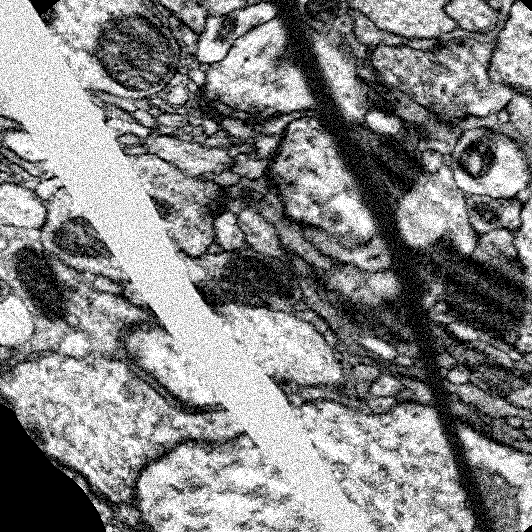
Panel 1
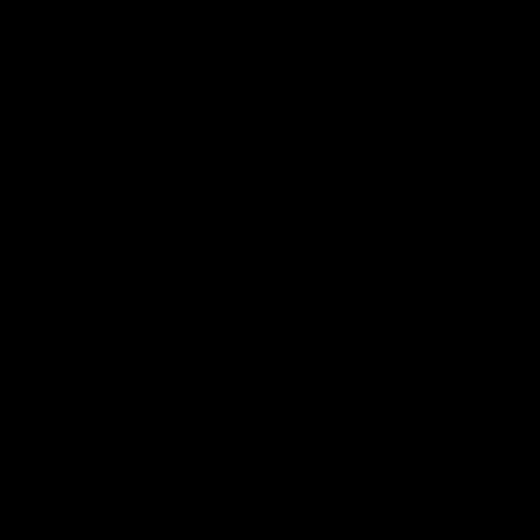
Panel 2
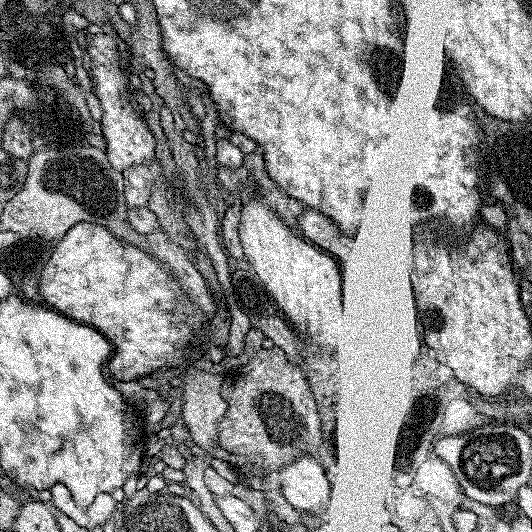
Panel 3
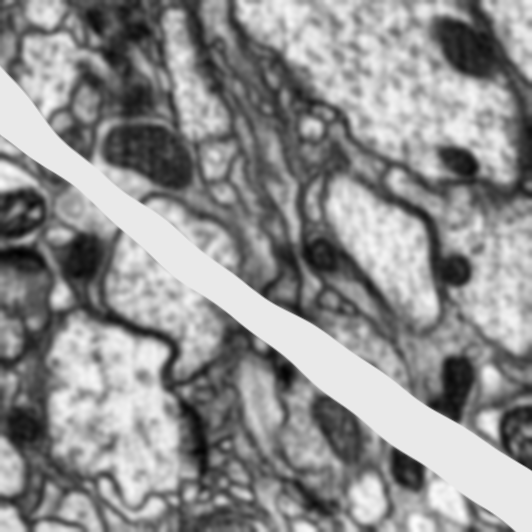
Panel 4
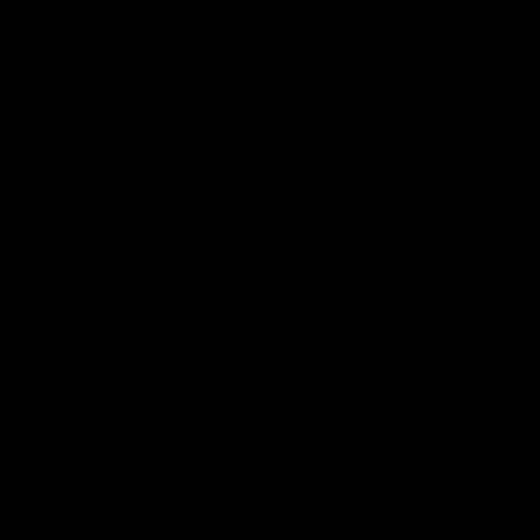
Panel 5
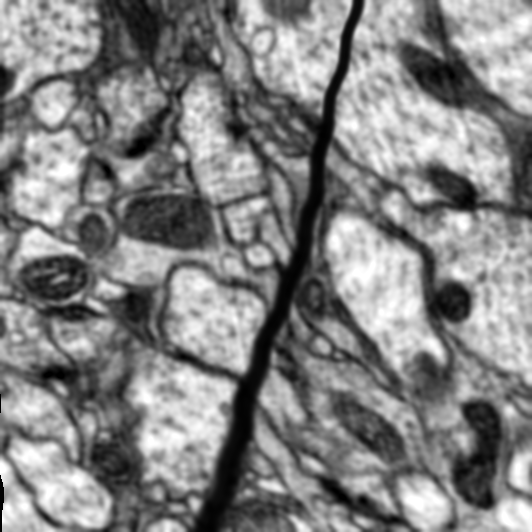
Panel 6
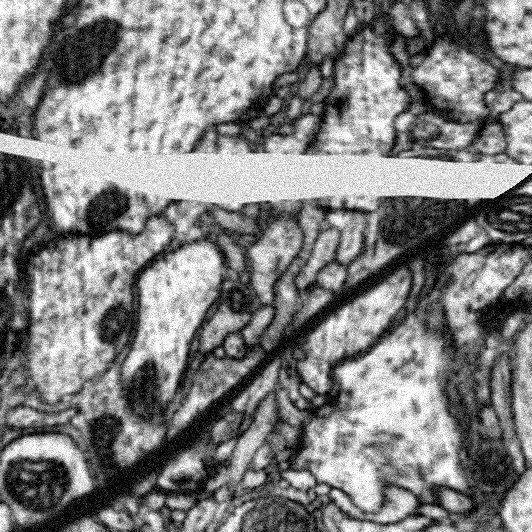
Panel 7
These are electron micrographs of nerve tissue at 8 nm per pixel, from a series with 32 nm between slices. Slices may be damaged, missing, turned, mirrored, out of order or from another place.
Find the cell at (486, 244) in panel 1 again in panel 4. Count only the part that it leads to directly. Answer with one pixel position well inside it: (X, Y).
(86, 101)

